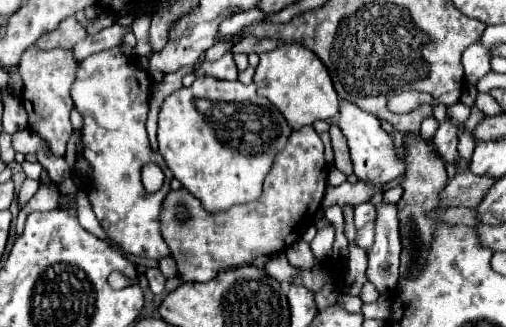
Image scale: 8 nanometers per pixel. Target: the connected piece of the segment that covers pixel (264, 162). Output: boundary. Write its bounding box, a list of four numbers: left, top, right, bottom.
[157,77,293,211]

